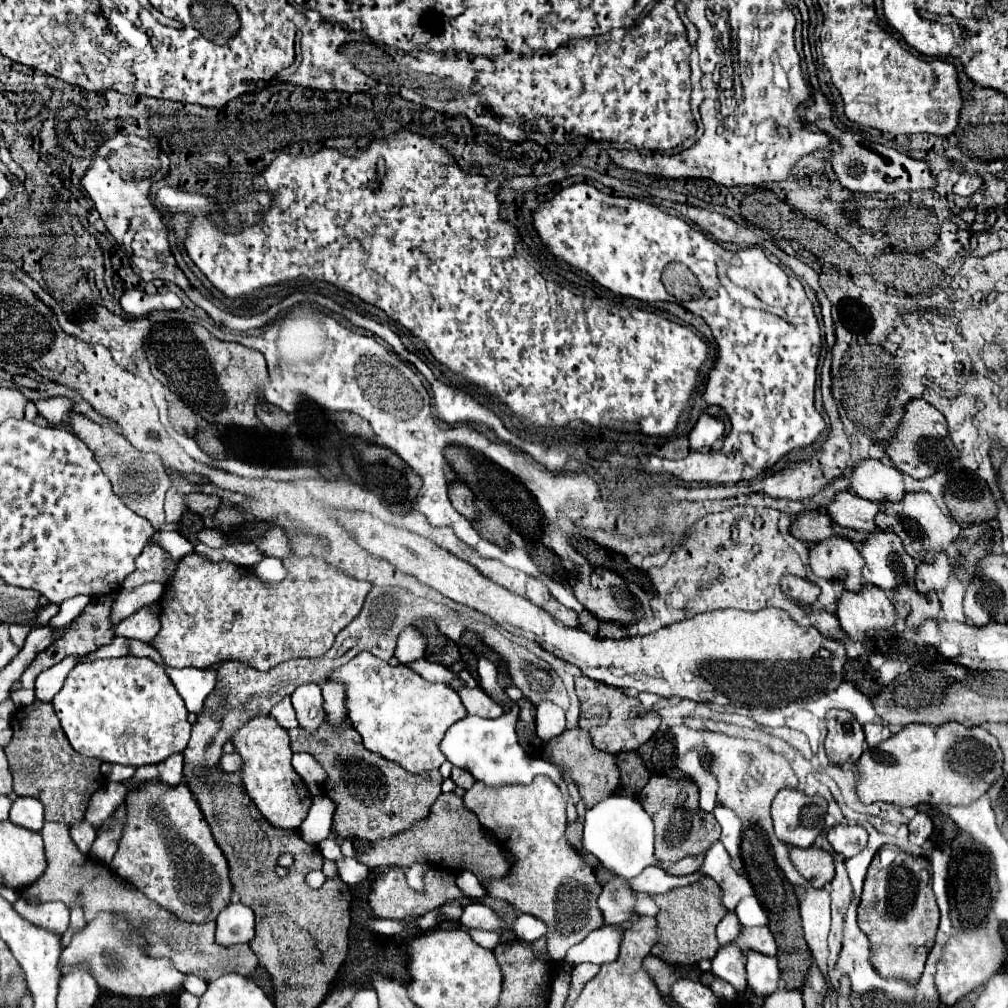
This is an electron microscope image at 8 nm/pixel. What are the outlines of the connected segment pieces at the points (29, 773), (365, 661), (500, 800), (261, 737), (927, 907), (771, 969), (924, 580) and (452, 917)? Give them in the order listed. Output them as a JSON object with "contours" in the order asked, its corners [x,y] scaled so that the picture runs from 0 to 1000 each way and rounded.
{"contours":[[[[35,695],[29,701],[17,703],[11,721],[13,733],[5,741],[5,749],[13,769],[13,785],[21,791],[29,789],[39,793],[45,801],[45,814],[64,818],[80,814],[90,789],[100,781],[100,755],[86,753],[70,741],[51,697]]],[[[366,646],[352,650],[346,658],[334,662],[334,666],[328,666],[324,674],[336,676],[338,680],[342,680],[344,713],[358,729],[360,739],[366,745],[376,747],[378,751],[382,751],[386,755],[392,755],[394,759],[398,759],[406,767],[420,767],[426,763],[436,763],[438,757],[441,755],[441,749],[436,745],[436,737],[438,737],[441,725],[451,715],[455,715],[463,709],[455,689],[445,680],[426,678],[418,670],[414,670],[410,664],[406,664],[404,660],[396,658],[390,662],[384,656],[370,652],[370,648],[366,648]]],[[[533,769],[525,779],[481,781],[471,775],[459,789],[461,801],[469,805],[475,816],[493,826],[495,834],[513,854],[497,874],[487,874],[483,886],[505,894],[513,904],[525,906],[543,918],[543,941],[549,953],[559,953],[561,945],[576,936],[588,922],[598,918],[592,890],[596,878],[588,862],[576,852],[574,844],[561,836],[561,795],[555,781],[541,769]]],[[[259,709],[241,719],[229,735],[235,741],[235,747],[241,751],[243,761],[239,763],[241,779],[259,805],[259,809],[275,822],[295,822],[307,807],[309,787],[303,781],[303,775],[289,761],[289,743],[287,729],[269,709]]],[[[892,844],[884,860],[874,862],[868,850],[856,878],[850,916],[864,934],[864,955],[868,963],[876,971],[910,977],[932,918],[932,900],[924,884],[922,854]]],[[[749,943],[741,945],[741,977],[751,989],[763,989],[767,983],[771,983],[773,975],[773,961],[771,951],[753,947]]],[[[932,549],[926,559],[912,559],[910,561],[910,572],[908,572],[908,580],[912,588],[922,588],[922,586],[936,586],[939,582],[939,576],[943,572],[943,561],[939,557],[938,549]]],[[[453,894],[441,896],[441,898],[438,900],[438,908],[439,908],[443,914],[455,914],[455,912],[457,912],[457,906],[459,906],[459,902],[457,902],[457,898],[455,898]]]]}

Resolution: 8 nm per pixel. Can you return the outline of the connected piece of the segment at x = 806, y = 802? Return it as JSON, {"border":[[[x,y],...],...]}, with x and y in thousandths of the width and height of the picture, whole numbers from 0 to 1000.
{"border":[[[775,783],[765,799],[769,828],[775,836],[803,842],[816,824],[820,795],[816,791],[801,791],[791,783]]]}

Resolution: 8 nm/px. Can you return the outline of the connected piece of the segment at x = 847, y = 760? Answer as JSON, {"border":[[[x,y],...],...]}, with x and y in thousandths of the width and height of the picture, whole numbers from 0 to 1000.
{"border":[[[822,705],[820,723],[818,747],[822,757],[832,761],[848,759],[858,745],[858,729],[850,713],[840,705]]]}

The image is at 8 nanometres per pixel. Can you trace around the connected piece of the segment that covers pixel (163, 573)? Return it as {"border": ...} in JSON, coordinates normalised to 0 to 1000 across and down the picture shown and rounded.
{"border":[[[146,541],[144,547],[134,557],[134,566],[128,570],[128,574],[124,574],[122,584],[132,584],[132,582],[138,582],[148,576],[166,578],[174,566],[174,561],[166,559],[164,553],[166,551],[160,543]]]}

